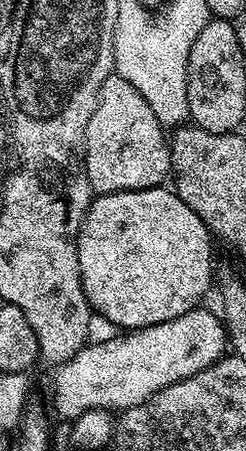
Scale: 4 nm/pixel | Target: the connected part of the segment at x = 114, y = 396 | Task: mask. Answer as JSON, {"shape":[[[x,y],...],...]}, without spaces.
{"shape":[[[204,308],[191,309],[166,323],[121,332],[106,343],[85,345],[66,363],[55,366],[53,411],[65,423],[71,423],[91,409],[123,411],[138,407],[162,387],[198,375],[198,371],[213,365],[225,356],[230,338],[223,320]]]}

